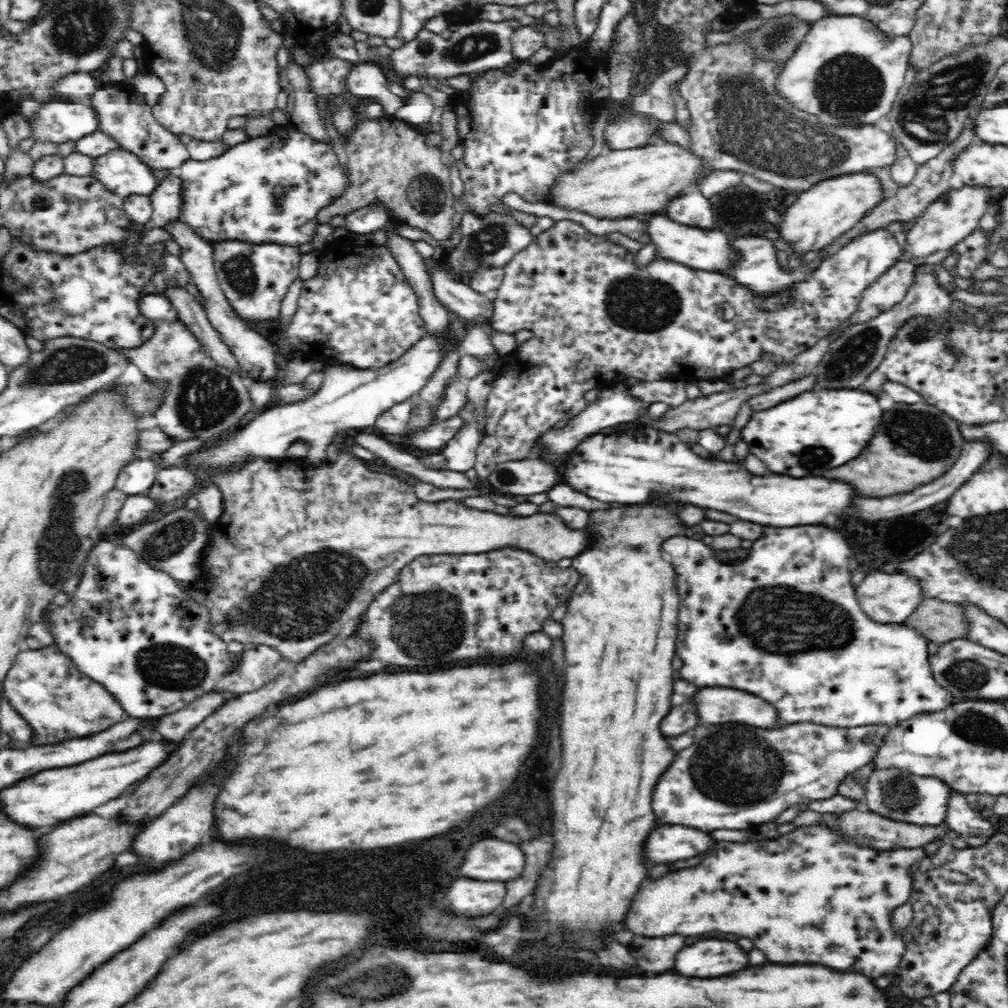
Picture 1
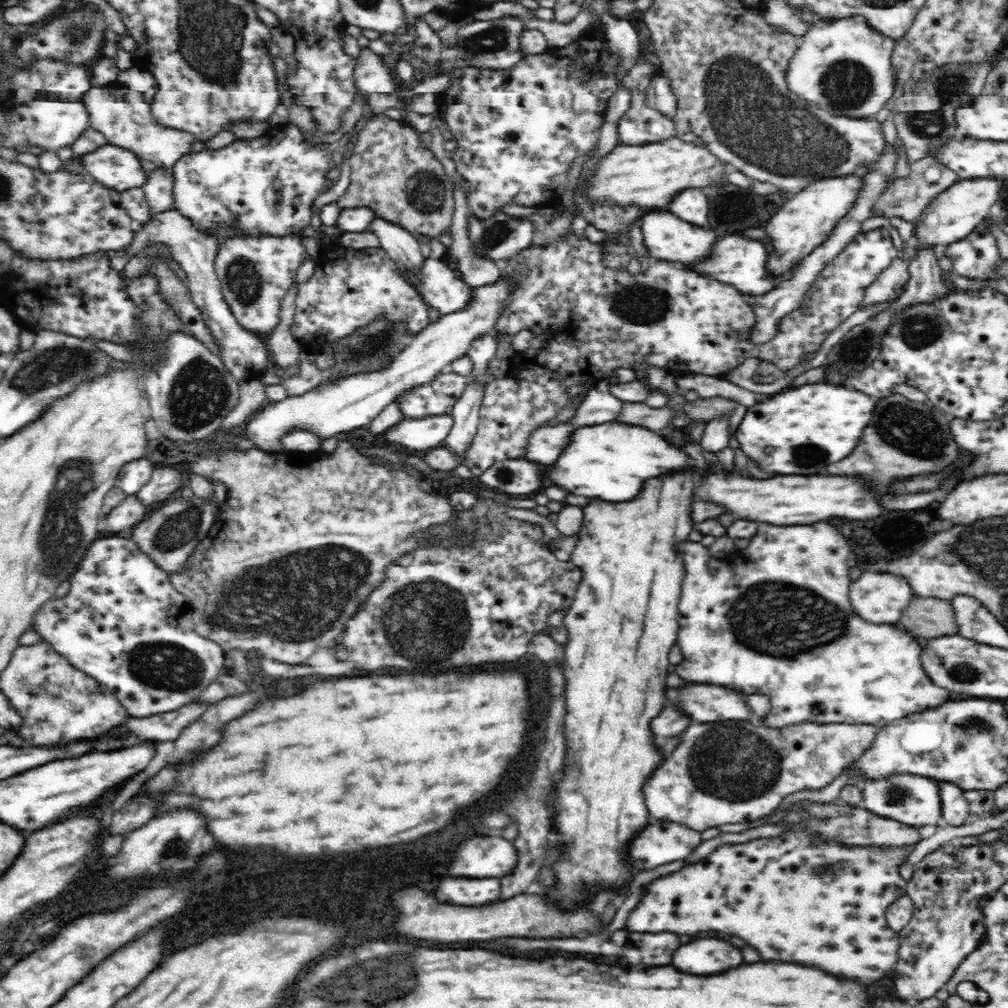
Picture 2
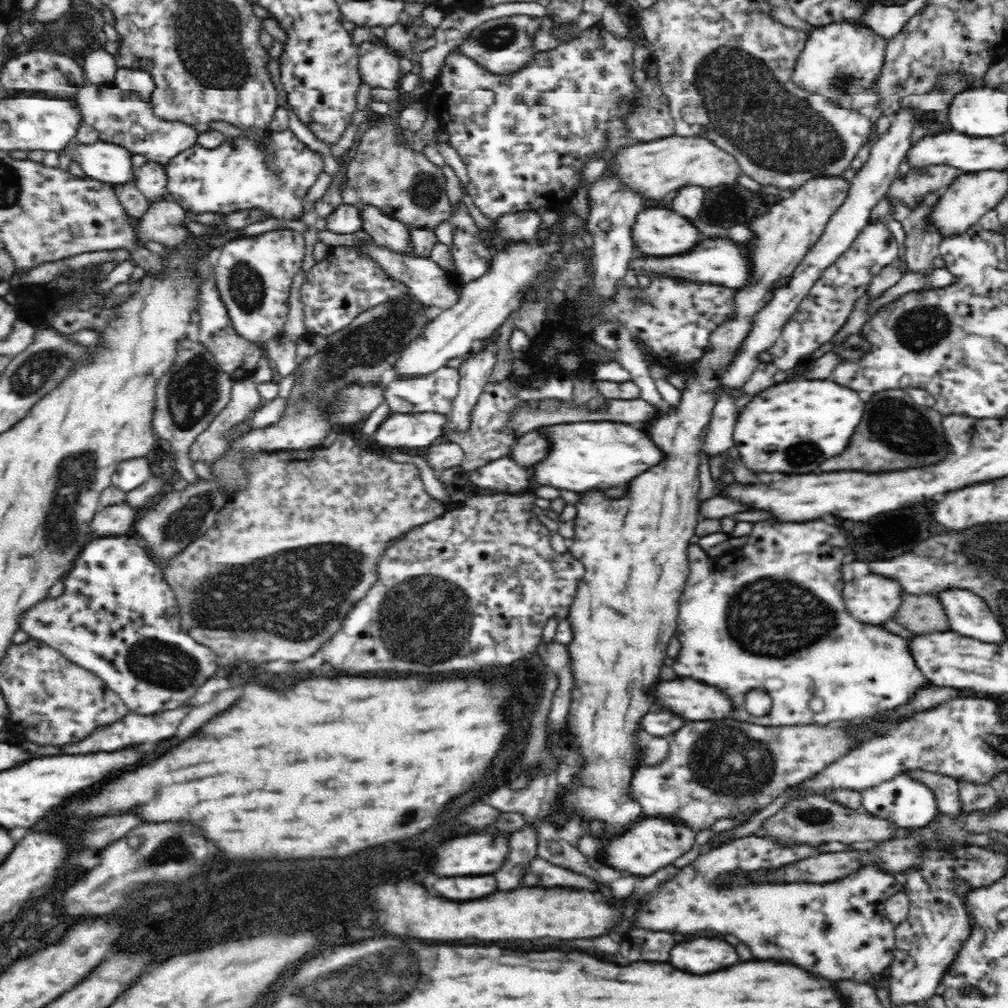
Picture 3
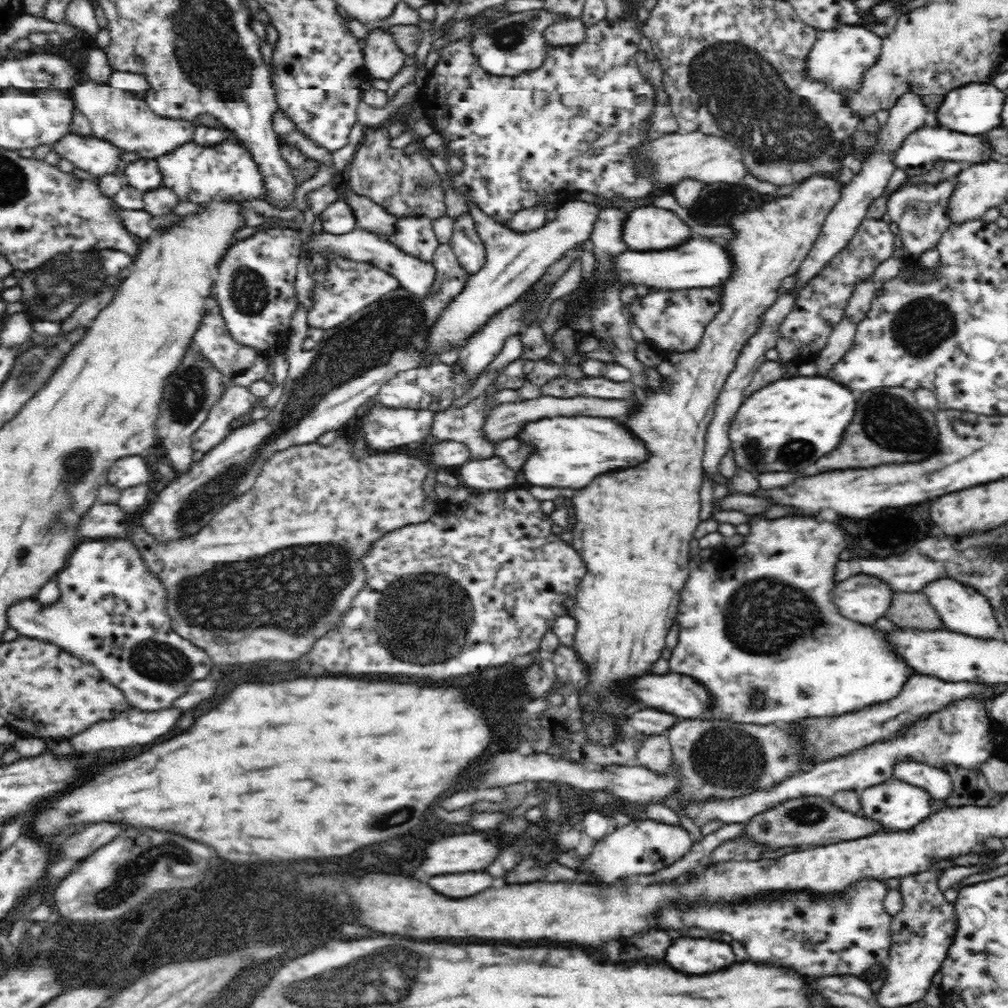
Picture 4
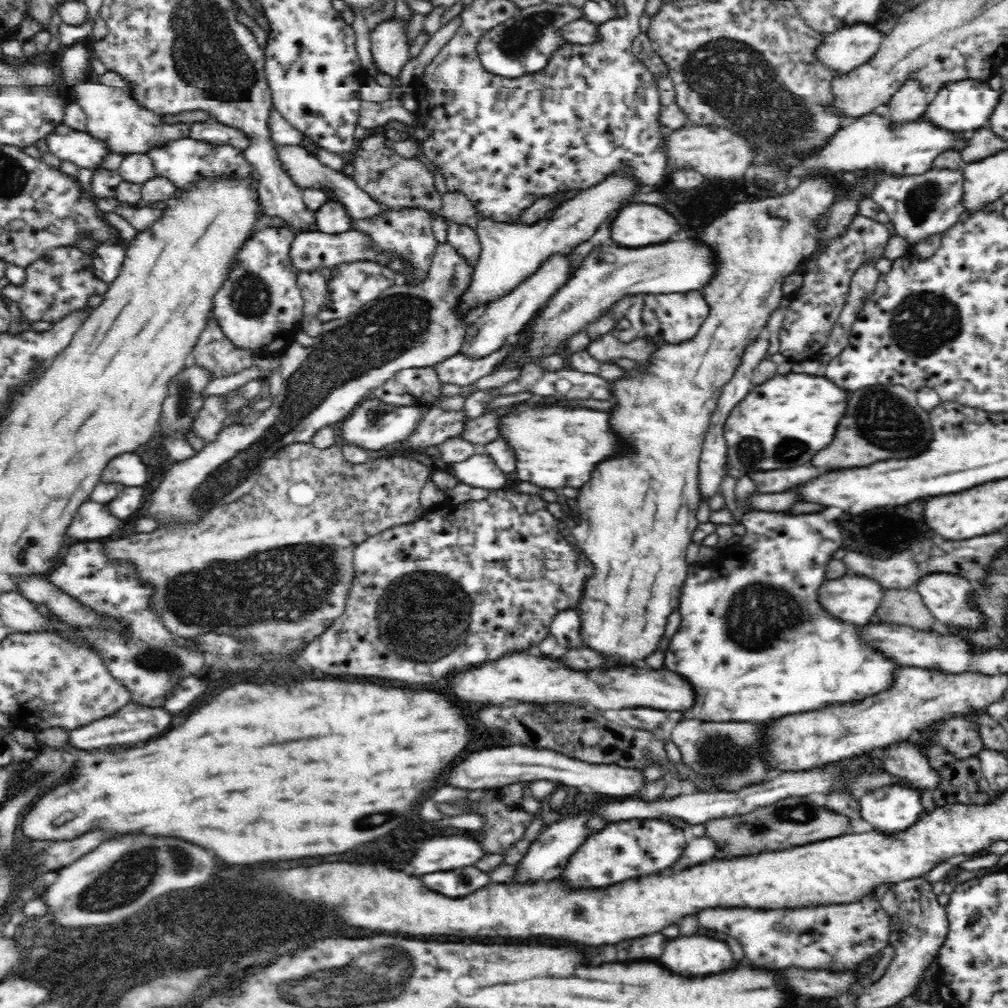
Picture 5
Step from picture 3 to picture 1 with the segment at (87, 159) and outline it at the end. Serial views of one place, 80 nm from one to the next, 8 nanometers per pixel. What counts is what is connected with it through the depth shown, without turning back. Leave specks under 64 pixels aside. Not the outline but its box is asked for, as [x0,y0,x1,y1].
[91,147,156,197]

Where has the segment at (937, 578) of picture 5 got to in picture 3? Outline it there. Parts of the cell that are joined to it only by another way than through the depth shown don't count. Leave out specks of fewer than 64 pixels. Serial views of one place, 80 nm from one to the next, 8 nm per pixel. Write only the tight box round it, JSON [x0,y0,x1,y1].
[936,588,1006,642]

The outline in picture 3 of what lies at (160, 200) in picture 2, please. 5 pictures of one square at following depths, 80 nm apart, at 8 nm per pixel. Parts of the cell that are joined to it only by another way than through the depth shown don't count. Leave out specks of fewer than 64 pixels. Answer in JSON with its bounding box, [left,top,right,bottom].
[131,161,167,201]

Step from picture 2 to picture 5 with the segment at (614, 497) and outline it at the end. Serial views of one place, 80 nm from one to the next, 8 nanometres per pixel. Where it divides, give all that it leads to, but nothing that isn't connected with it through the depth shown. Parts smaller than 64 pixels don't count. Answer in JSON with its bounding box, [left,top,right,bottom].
[497,396,620,490]

